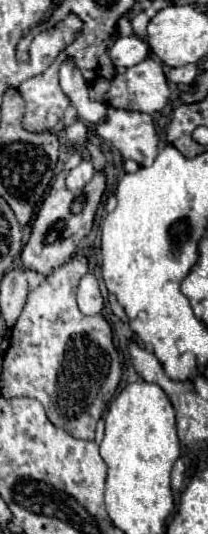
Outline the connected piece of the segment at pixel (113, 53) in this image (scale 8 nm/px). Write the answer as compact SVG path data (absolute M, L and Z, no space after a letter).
M136 35L120 37L110 49L110 59L114 61L116 67L132 67L144 61L146 57L148 57L148 45Z

